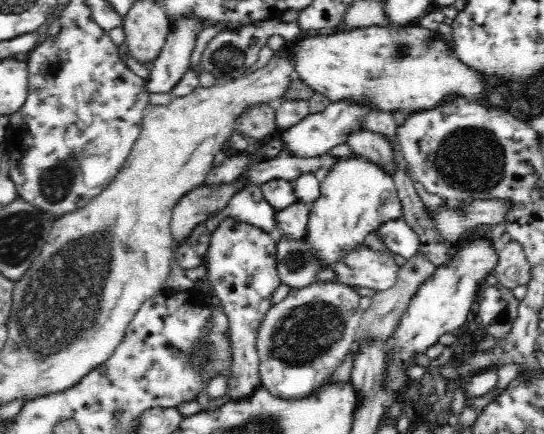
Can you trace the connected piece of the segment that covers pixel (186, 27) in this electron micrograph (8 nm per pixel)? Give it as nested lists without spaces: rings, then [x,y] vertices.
[[[184,19],[174,31],[169,31],[160,54],[150,65],[150,79],[145,86],[149,95],[171,92],[187,74],[198,36],[192,19]]]

